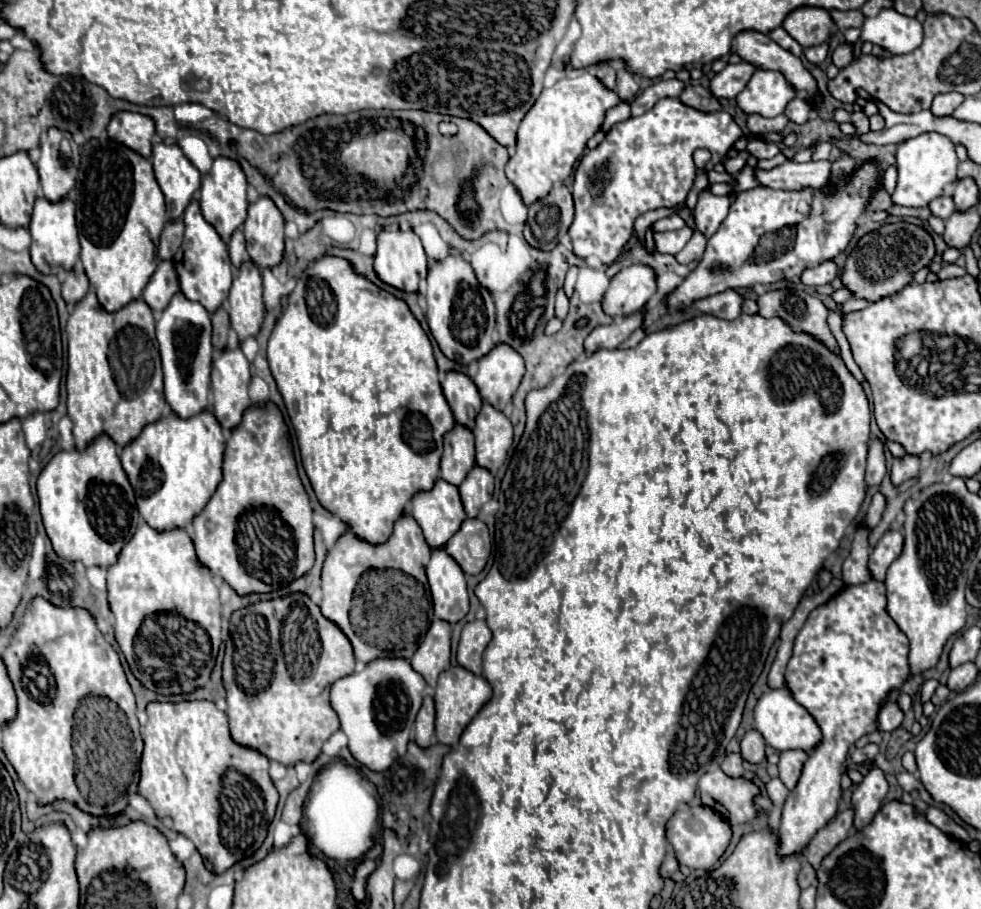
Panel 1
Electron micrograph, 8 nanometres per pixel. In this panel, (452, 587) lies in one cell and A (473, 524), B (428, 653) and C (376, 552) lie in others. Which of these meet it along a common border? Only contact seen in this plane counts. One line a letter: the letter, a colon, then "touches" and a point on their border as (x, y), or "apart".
A: touches (454, 559)
B: touches (444, 620)
C: touches (430, 591)

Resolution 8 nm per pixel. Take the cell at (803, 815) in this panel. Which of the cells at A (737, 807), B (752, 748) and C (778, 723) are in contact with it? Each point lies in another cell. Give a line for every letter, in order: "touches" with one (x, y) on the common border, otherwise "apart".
A: apart
B: apart
C: touches (810, 715)

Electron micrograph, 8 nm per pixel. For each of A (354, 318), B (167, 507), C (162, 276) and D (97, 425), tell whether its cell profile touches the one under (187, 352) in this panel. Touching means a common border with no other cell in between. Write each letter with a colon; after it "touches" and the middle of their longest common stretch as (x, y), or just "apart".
A: apart
B: touches (190, 416)
C: touches (168, 302)
D: touches (161, 364)

